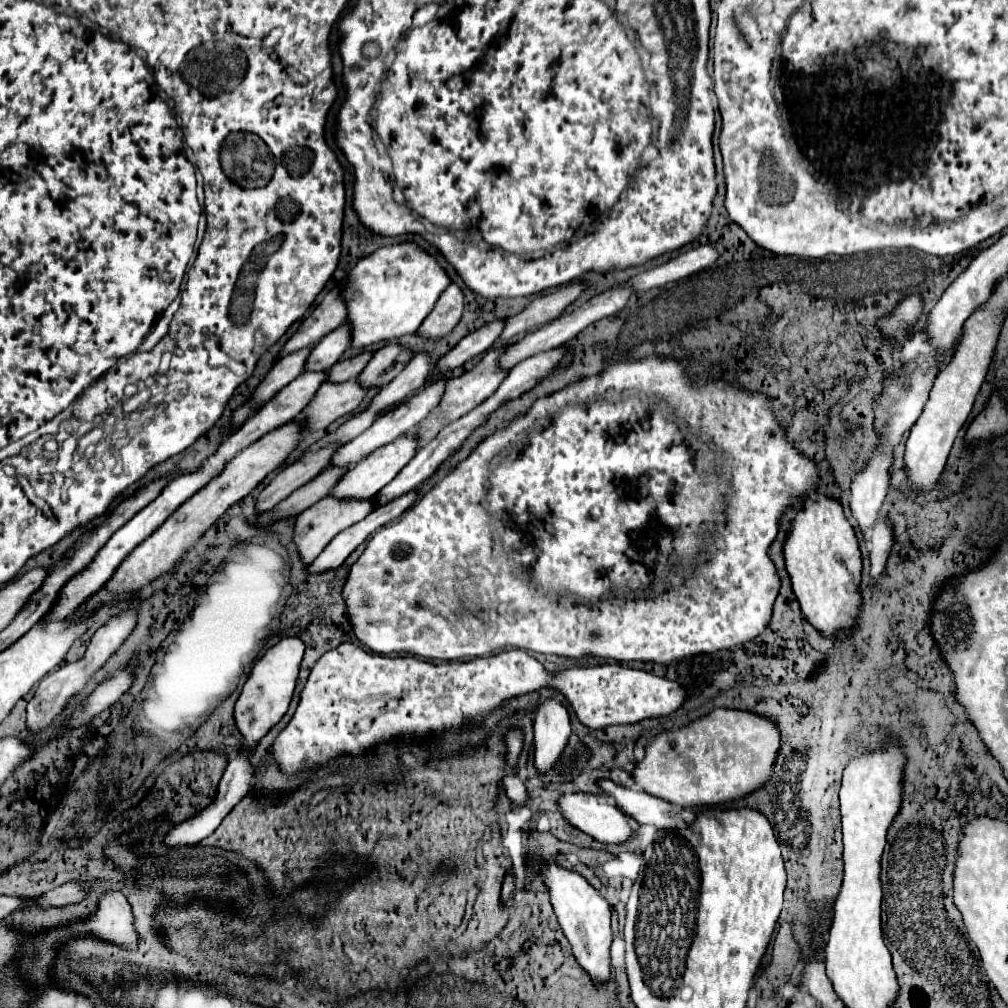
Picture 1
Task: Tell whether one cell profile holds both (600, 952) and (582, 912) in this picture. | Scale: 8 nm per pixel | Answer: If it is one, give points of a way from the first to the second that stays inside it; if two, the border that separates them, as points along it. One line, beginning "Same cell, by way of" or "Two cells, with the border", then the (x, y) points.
Same cell, by way of (591, 939)

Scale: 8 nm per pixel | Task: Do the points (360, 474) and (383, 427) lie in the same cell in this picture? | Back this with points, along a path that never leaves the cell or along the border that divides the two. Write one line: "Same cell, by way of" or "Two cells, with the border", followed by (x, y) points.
Two cells, with the border (347, 469), (356, 466), (358, 462), (372, 454), (374, 450), (386, 444), (391, 444), (400, 436), (411, 433)

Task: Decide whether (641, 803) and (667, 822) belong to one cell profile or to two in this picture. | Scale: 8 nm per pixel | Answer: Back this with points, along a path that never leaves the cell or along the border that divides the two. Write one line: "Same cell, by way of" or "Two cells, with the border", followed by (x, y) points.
Same cell, by way of (653, 812)

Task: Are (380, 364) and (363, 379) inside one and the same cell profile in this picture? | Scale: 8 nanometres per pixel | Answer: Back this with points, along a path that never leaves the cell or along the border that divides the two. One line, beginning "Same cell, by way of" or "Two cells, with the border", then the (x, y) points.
Same cell, by way of (371, 371)

